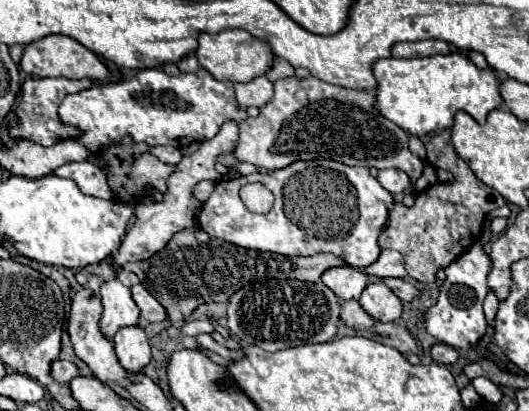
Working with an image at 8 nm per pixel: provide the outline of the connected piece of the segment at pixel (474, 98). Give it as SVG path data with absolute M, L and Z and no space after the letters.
M463 52L425 58L385 58L377 60L373 74L379 82L377 110L419 138L451 128L457 110L465 110L479 124L485 124L487 114L503 106L497 72L493 68L477 68Z

